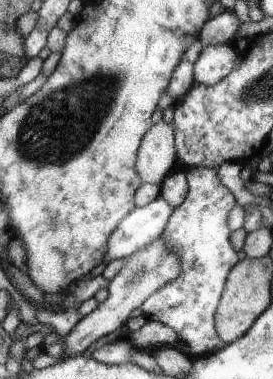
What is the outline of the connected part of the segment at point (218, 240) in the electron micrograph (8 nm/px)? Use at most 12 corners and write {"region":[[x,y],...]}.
{"region":[[213,167],[185,172],[165,246],[181,274],[140,306],[192,358],[226,345],[215,313],[239,262],[235,198]]}

